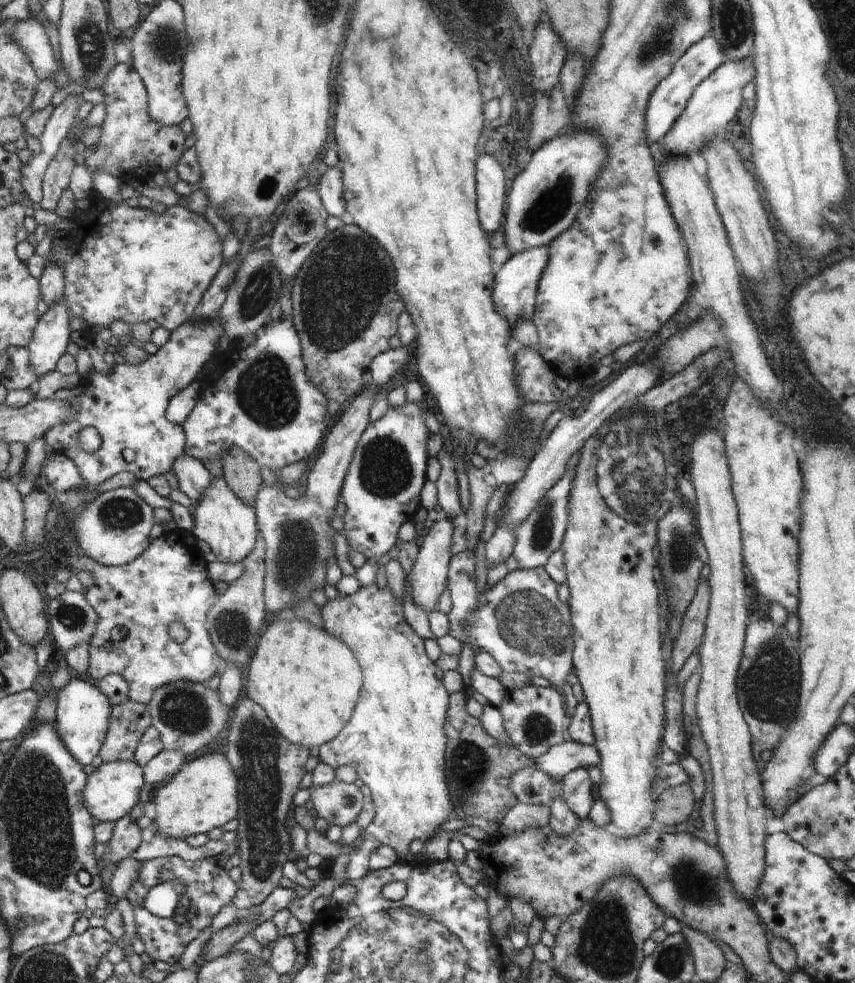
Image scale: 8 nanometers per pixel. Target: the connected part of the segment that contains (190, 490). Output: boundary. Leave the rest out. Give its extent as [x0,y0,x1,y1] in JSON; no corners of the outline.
[171,453,212,504]

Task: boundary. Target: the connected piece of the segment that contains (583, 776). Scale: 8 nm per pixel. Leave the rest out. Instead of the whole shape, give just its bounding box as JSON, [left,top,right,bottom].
[561,768,598,821]

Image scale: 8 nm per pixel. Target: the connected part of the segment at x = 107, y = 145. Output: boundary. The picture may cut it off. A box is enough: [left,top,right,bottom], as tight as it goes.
[84,63,187,178]

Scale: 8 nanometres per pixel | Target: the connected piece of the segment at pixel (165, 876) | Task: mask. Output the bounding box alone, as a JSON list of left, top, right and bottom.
[126,856,236,965]

